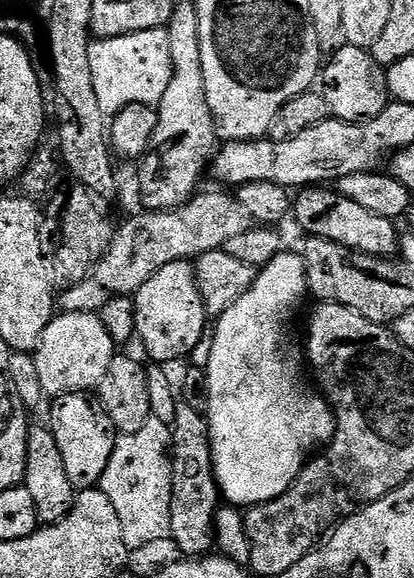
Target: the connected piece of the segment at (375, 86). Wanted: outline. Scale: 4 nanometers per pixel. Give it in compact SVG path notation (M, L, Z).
M342 43L332 49L330 56L333 57L324 61L319 73L319 88L323 93L324 107L329 109L332 119L358 124L360 120L370 120L378 116L390 104L391 97L386 69L375 62L372 51Z

